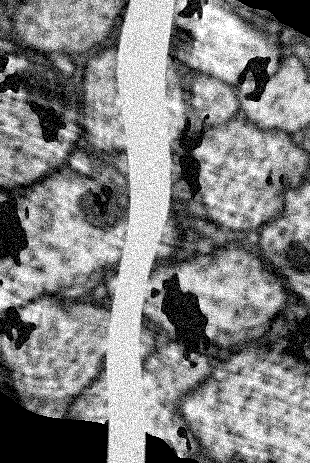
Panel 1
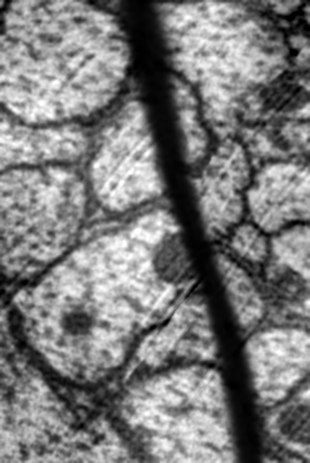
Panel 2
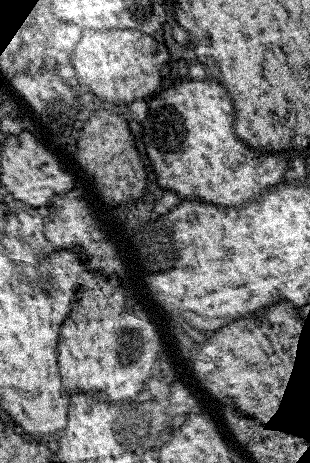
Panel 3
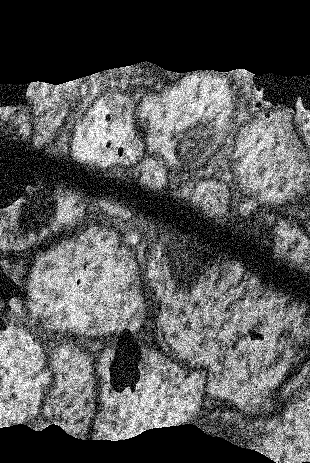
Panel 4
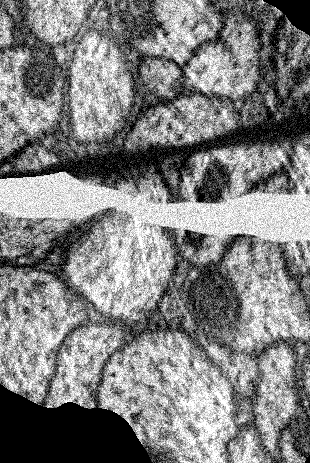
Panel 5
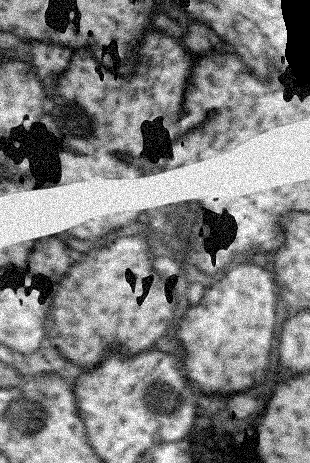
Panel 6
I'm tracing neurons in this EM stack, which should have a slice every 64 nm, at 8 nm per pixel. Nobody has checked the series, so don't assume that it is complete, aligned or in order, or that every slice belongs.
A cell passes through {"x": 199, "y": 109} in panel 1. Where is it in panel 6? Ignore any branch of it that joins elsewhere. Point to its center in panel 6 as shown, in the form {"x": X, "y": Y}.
{"x": 49, "y": 258}

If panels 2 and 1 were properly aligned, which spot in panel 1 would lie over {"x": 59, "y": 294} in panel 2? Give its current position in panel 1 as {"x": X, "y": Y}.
{"x": 9, "y": 273}

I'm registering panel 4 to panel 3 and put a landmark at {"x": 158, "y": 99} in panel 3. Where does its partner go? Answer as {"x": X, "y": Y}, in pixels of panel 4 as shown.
{"x": 264, "y": 215}

